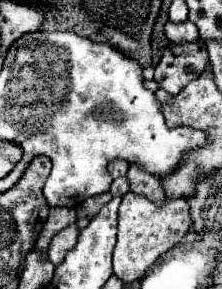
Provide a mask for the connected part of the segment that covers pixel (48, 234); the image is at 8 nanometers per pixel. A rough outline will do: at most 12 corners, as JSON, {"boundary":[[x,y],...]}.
{"boundary":[[51,208],[37,248],[47,252],[49,240],[75,222],[75,210]]}

